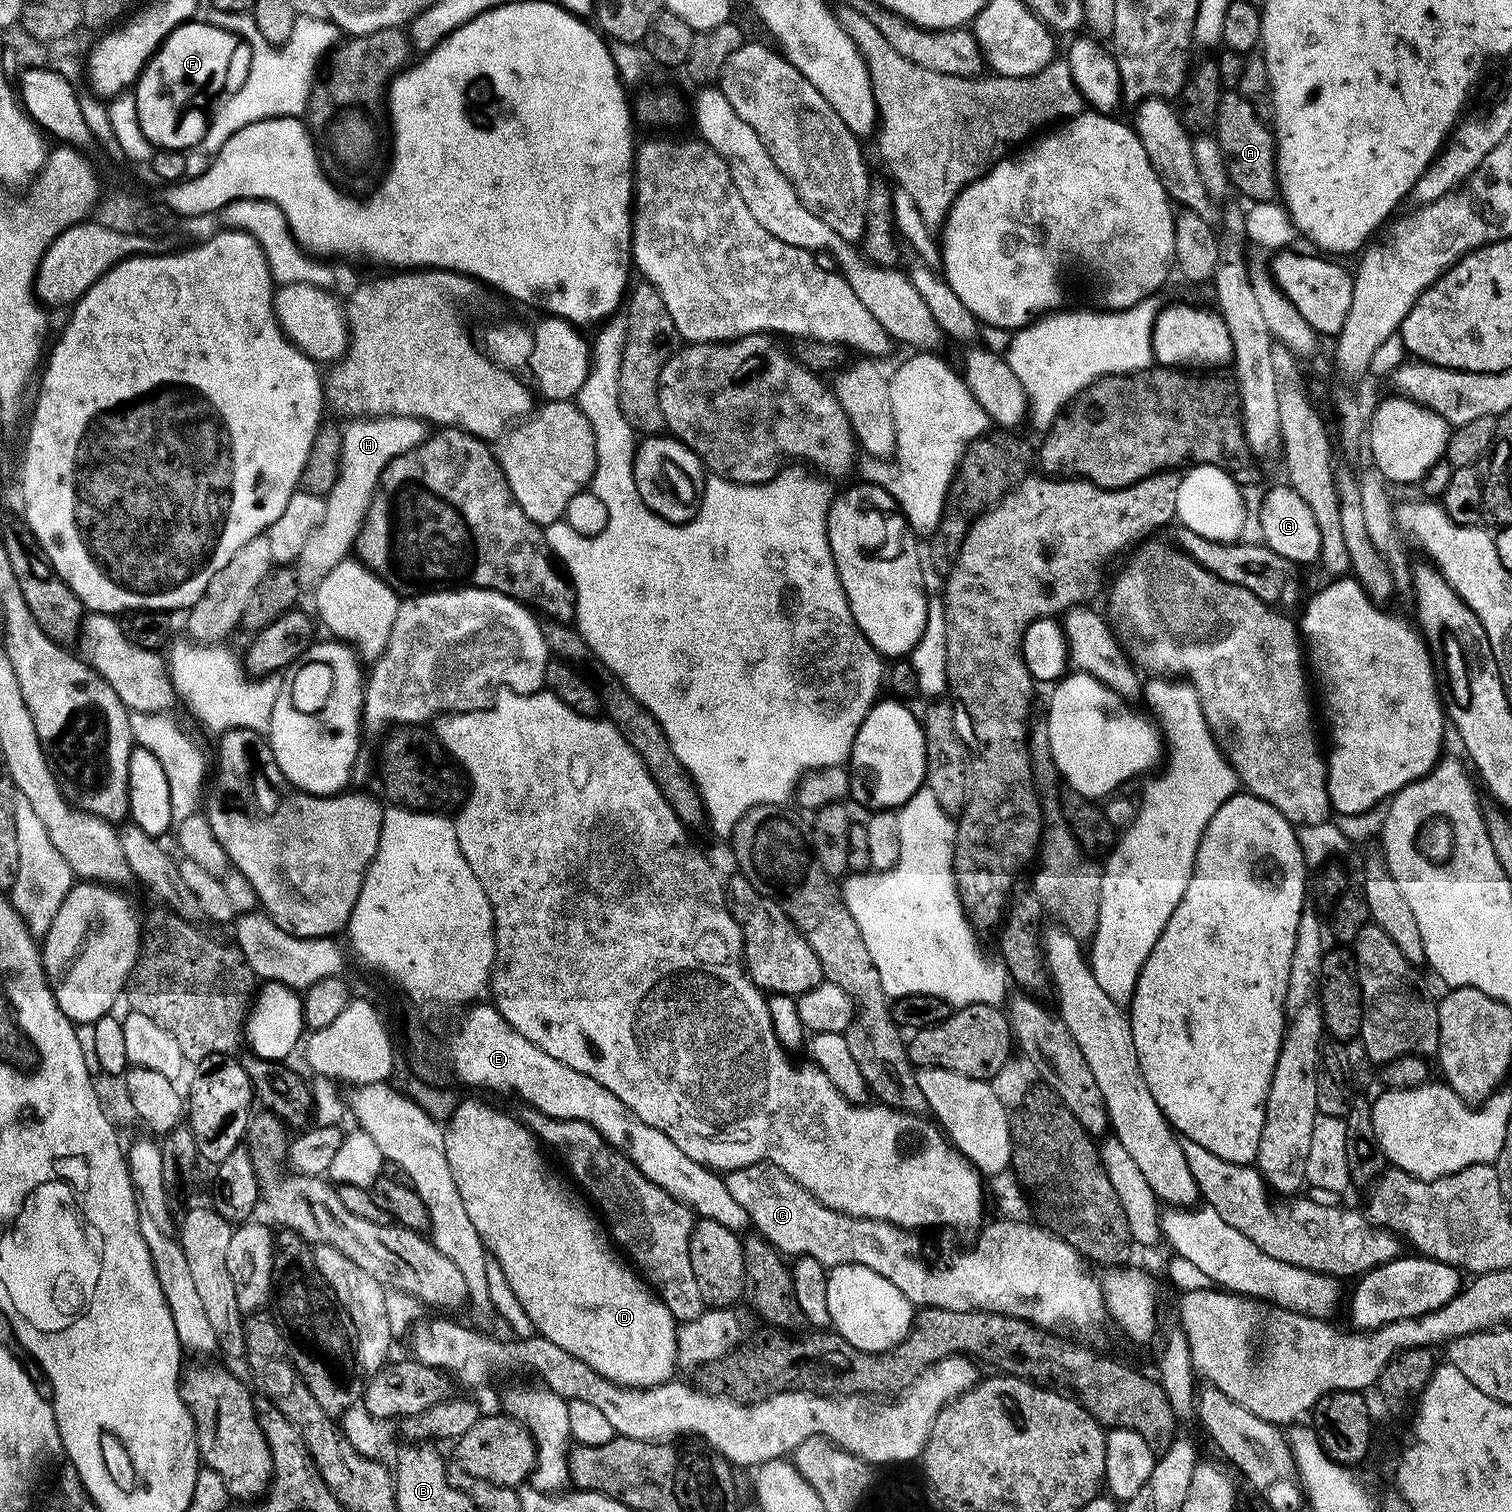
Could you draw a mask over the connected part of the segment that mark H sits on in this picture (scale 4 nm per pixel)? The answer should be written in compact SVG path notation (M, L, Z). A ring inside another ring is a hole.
M412 416L356 418L349 424L352 425L343 429L340 469L338 478L324 501L324 517L306 538L302 552L294 561L296 576L304 586L316 585L338 562L349 559L362 530L362 522L367 518L380 475L391 460L426 439L425 421L415 420Z

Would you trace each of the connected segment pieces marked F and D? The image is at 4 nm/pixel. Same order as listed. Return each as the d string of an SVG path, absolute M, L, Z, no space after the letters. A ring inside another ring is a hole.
M207 22L196 23L178 25L149 57L134 85L142 134L160 150L184 152L203 145L210 119L204 107L216 92L216 80L227 78L228 63L238 45L233 33Z
M461 1099L452 1117L446 1121L444 1149L446 1150L446 1162L450 1166L450 1174L458 1186L458 1194L462 1198L462 1206L466 1206L466 1214L470 1217L474 1230L478 1230L478 1238L482 1238L484 1247L488 1249L489 1257L494 1261L495 1267L500 1268L506 1274L506 1282L510 1282L510 1290L514 1290L514 1296L518 1298L518 1302L522 1302L522 1308L526 1310L533 1329L539 1335L554 1342L554 1346L562 1346L566 1353L581 1359L586 1366L592 1367L598 1374L624 1388L650 1388L655 1384L666 1383L677 1375L677 1320L672 1317L670 1310L662 1302L662 1298L656 1295L655 1291L641 1279L635 1267L619 1251L616 1253L612 1249L614 1244L605 1225L598 1219L597 1213L586 1203L585 1197L567 1179L564 1181L558 1173L552 1172L551 1166L544 1161L544 1156L540 1153L542 1151L540 1141L525 1126L523 1119L516 1117L515 1120L514 1117L507 1116L506 1113L499 1112L498 1109L491 1108L490 1105L483 1104L480 1100Z

